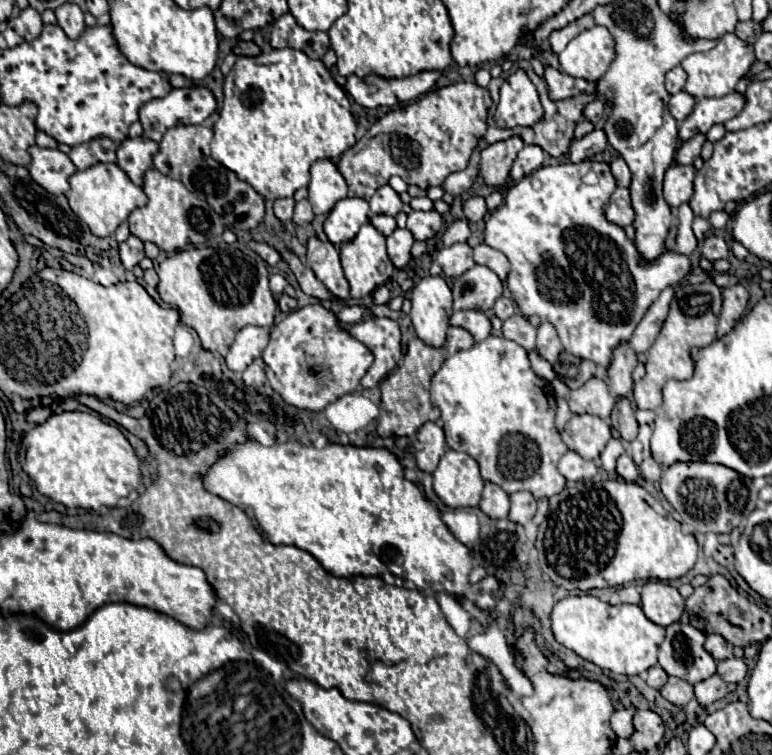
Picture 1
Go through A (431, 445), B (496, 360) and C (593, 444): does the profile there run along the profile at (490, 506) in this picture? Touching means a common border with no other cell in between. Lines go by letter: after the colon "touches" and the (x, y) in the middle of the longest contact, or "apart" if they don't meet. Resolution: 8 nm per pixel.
A: apart
B: touches (497, 486)
C: apart

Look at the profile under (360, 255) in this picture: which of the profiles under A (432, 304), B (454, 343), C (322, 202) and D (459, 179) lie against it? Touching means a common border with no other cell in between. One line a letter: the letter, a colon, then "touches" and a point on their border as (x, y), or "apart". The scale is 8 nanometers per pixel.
A: apart
B: apart
C: apart
D: apart

